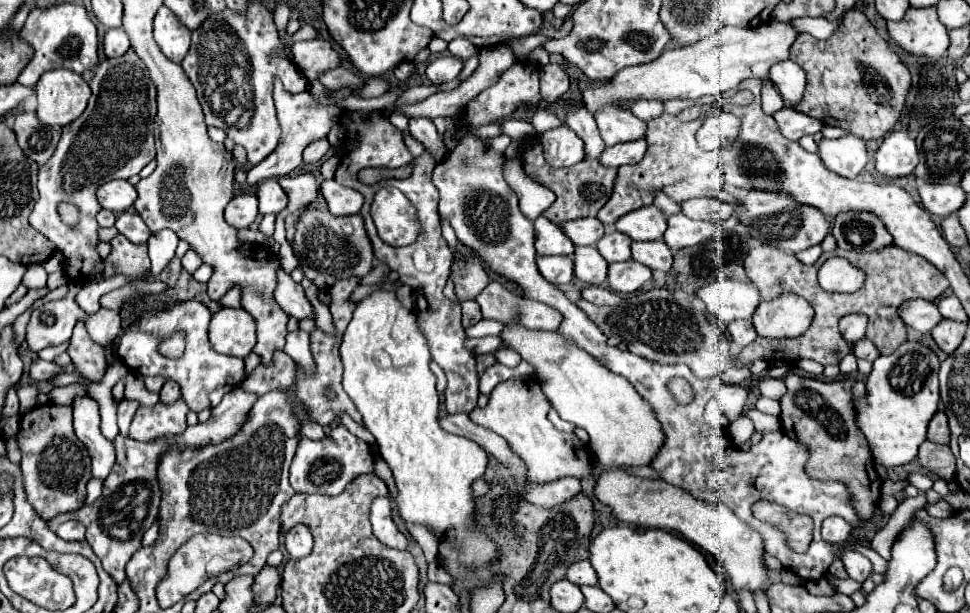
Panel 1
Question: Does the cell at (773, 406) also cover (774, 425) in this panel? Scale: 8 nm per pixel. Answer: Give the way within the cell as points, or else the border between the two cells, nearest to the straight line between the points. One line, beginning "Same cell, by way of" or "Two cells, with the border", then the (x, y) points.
Two cells, with the border (755, 408), (758, 409), (758, 411), (761, 411), (762, 413), (779, 417)

